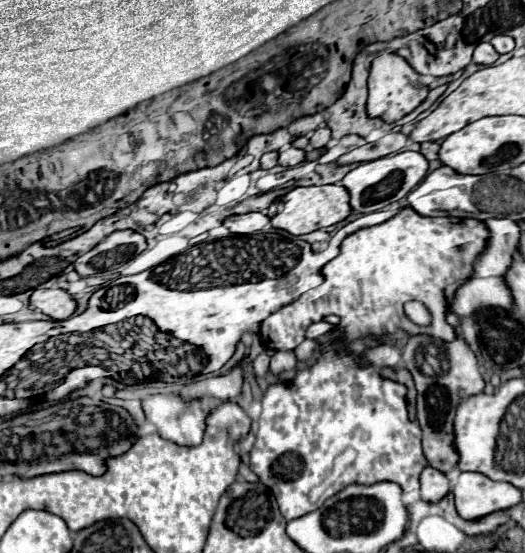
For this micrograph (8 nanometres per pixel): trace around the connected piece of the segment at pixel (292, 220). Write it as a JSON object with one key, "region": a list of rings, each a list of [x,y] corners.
{"region":[[[325,184],[325,186],[307,186],[307,188],[293,188],[285,196],[281,196],[273,206],[267,210],[271,224],[275,228],[287,230],[289,234],[309,234],[313,230],[333,226],[343,222],[351,214],[349,206],[349,192],[341,184]]]}

